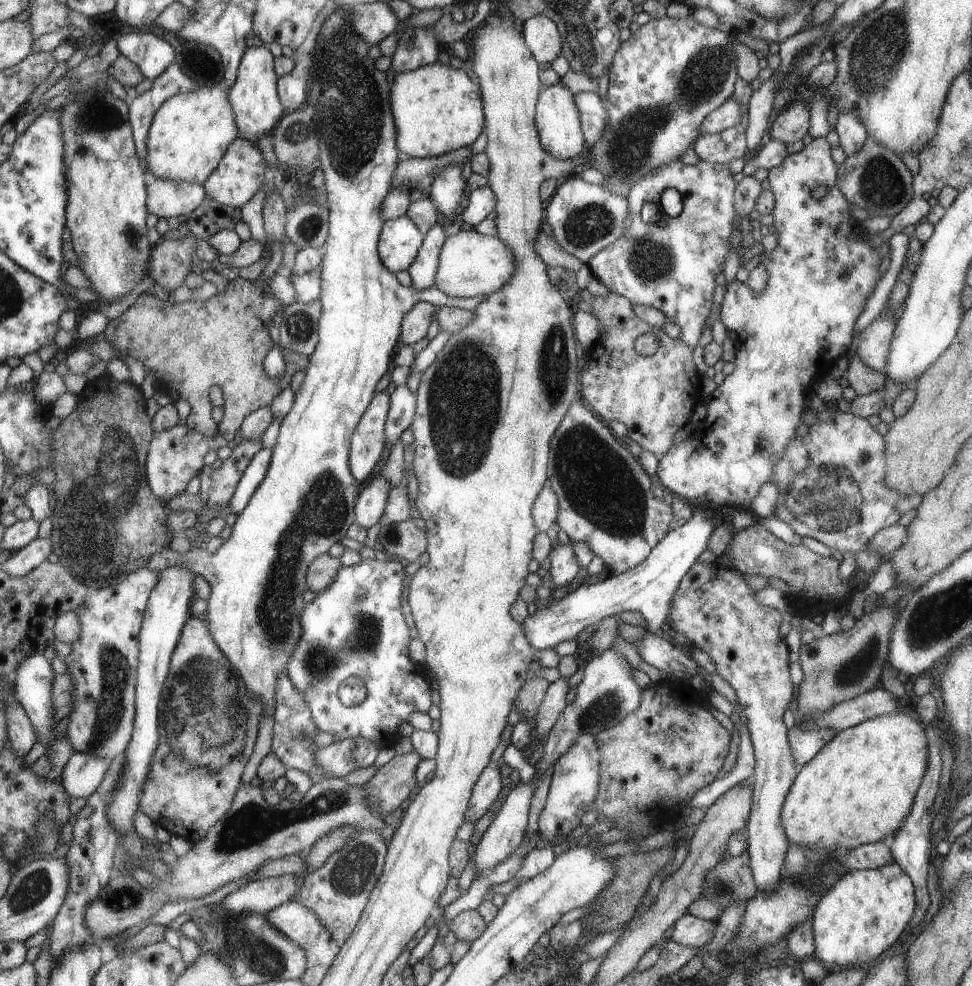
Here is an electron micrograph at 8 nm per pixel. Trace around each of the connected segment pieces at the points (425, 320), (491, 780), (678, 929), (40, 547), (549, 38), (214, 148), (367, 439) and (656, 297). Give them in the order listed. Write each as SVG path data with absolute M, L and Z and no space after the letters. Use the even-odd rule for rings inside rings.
M418 301L414 304L401 324L399 346L406 344L406 346L419 348L424 343L426 332L438 309L439 307L426 301Z
M502 759L490 763L482 771L477 780L477 786L474 787L473 798L470 799L469 811L466 812L466 822L474 824L482 818L505 787L502 784L502 774L500 774L500 761Z
M685 914L675 922L667 938L676 944L700 948L712 940L716 928L717 921Z
M53 537L37 538L24 550L17 551L1 567L12 574L14 578L20 578L30 574L35 568L44 564L50 558L52 552L55 552Z
M546 14L534 15L525 20L522 31L530 52L539 63L551 65L562 54L564 41L560 29Z
M218 84L175 94L154 115L146 136L146 170L162 180L201 184L217 170L230 144L238 136L237 115L229 93Z
M386 389L378 392L354 431L349 465L353 475L363 485L372 478L385 459L385 424L388 422L391 402L392 396Z
M674 160L672 164L658 168L658 172L650 172L648 176L642 176L632 186L627 196L632 210L629 209L628 216L624 218L622 236L618 236L588 259L587 264L593 276L600 279L609 292L625 296L633 305L650 306L664 312L664 316L680 328L680 340L685 341L690 348L695 348L700 343L702 332L705 331L706 316L714 302L712 298L712 292L716 288L714 278L720 272L724 258L730 250L728 238L732 234L742 234L744 238L748 238L753 230L753 219L750 214L740 216L734 210L734 188L736 182L732 174L728 174L726 163L714 164L711 161L701 160L697 164L686 165L681 160ZM667 188L674 188L680 192L683 202L682 212L675 217L663 214L658 222L652 224L642 222L640 207L652 202L660 208L662 192Z

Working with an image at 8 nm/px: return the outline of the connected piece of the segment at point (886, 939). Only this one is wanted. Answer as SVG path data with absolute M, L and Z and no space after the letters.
M890 862L885 867L858 869L848 872L832 891L826 891L814 911L812 930L816 950L814 957L820 963L849 966L856 969L856 964L869 967L890 953L891 947L901 938L913 922L917 912L916 885L912 877L896 862Z

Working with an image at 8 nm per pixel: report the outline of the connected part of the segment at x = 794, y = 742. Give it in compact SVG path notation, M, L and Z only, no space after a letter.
M796 725L790 727L790 748L794 762L804 766L808 764L820 749L836 736L834 728L822 728L822 730L800 730Z

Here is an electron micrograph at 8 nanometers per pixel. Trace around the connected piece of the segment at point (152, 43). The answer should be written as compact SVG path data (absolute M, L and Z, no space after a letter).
M140 30L121 36L120 52L136 64L144 78L152 81L175 62L174 47L150 31Z

